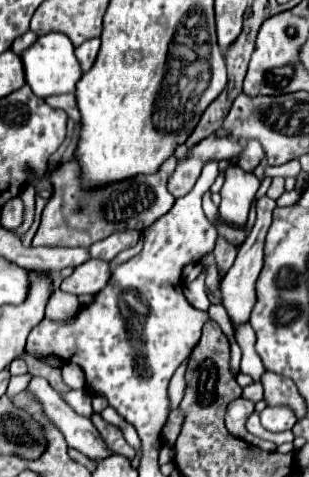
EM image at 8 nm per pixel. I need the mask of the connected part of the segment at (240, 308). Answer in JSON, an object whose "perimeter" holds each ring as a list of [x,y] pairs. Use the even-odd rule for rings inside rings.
{"perimeter":[[[263,195],[259,201],[257,201],[257,221],[249,233],[249,237],[245,239],[245,243],[239,247],[239,253],[237,253],[237,259],[233,263],[233,267],[227,271],[227,277],[221,281],[221,295],[223,295],[223,305],[227,309],[227,315],[231,317],[233,323],[243,323],[249,319],[249,313],[255,305],[255,281],[261,273],[261,267],[263,267],[263,245],[265,245],[265,237],[267,237],[267,231],[271,227],[271,213],[275,209],[275,201],[269,199],[267,195]]]}

